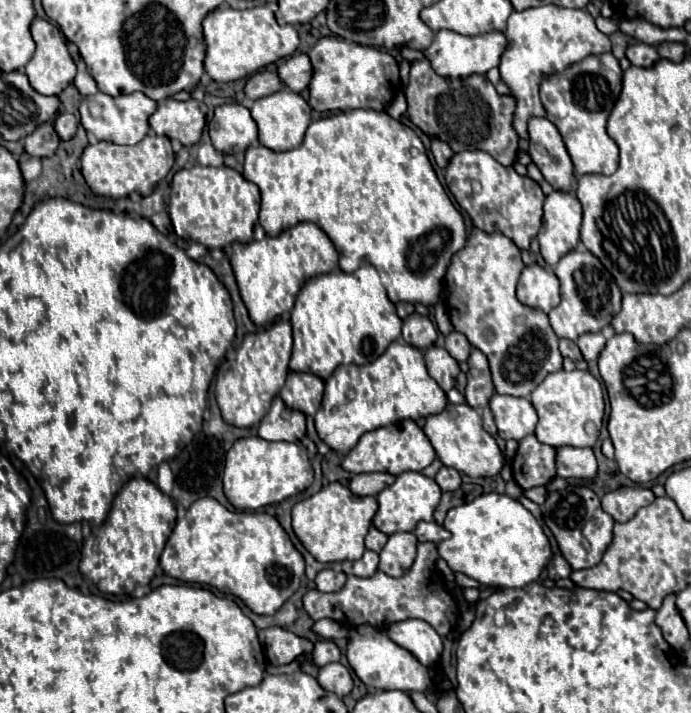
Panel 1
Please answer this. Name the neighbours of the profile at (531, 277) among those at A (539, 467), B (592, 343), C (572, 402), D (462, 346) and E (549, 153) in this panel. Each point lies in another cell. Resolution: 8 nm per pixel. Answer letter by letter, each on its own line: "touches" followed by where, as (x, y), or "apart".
A: apart
B: apart
C: apart
D: apart
E: apart

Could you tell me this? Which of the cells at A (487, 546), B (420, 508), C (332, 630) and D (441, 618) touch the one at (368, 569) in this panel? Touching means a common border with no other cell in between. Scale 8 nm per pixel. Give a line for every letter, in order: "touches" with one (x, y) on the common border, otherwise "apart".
A: apart
B: apart
C: apart
D: touches (362, 577)

